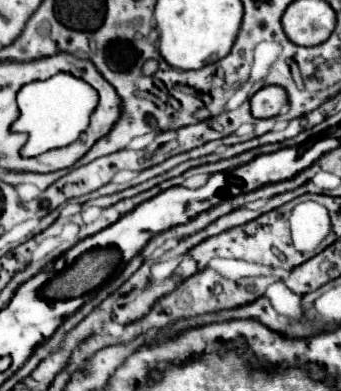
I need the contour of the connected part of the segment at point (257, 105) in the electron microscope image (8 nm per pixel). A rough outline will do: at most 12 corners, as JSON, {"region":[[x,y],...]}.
{"region":[[263,86],[249,100],[255,118],[273,118],[287,102],[281,86]]}

